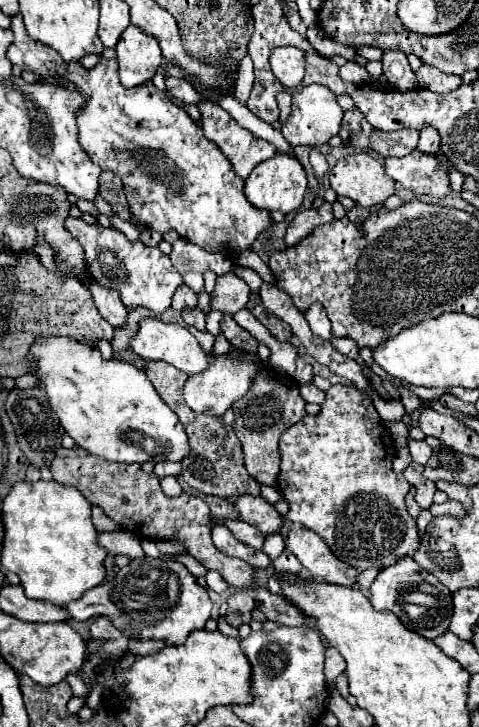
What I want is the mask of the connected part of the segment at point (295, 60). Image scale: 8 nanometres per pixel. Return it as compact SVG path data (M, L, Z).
M284 46L276 48L270 56L272 72L286 88L296 88L302 82L302 68L304 68L304 56L298 48Z

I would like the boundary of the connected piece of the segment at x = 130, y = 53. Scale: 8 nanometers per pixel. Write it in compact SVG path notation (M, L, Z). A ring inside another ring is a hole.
M130 24L120 42L116 44L118 52L118 74L120 82L126 88L134 88L150 80L162 64L162 54L156 38L144 34L140 28Z

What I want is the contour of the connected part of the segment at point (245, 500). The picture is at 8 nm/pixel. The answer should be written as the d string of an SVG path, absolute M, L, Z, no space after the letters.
M240 496L234 500L234 506L240 512L240 518L256 526L264 536L280 532L284 524L284 516L274 508L274 504L260 496Z

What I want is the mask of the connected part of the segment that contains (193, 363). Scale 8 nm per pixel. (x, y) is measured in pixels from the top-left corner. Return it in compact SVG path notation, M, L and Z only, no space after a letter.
M144 318L140 322L140 330L138 334L132 338L132 350L144 358L144 360L162 360L162 362L168 362L172 366L176 366L178 370L186 372L188 376L192 374L200 374L204 372L210 364L208 364L208 356L206 352L200 348L198 340L186 330L182 328L180 324L166 324L162 320L156 320L156 318Z

